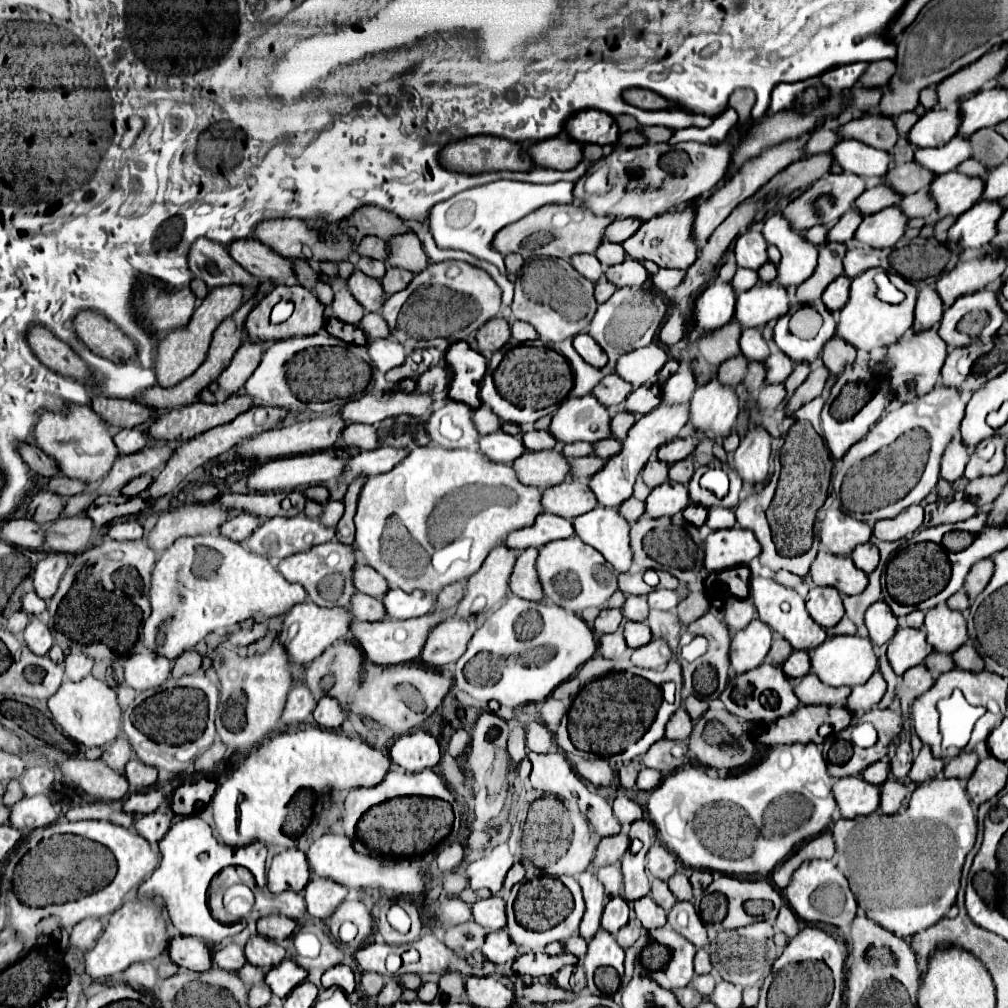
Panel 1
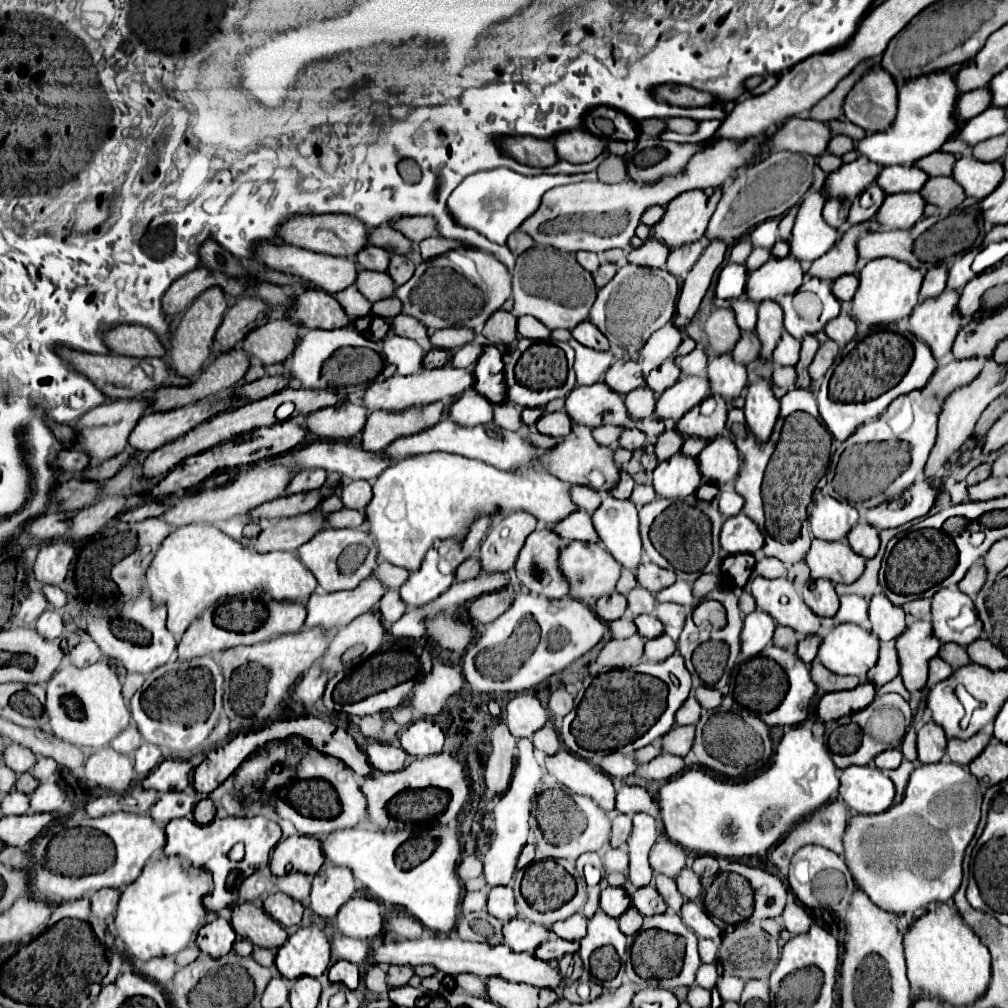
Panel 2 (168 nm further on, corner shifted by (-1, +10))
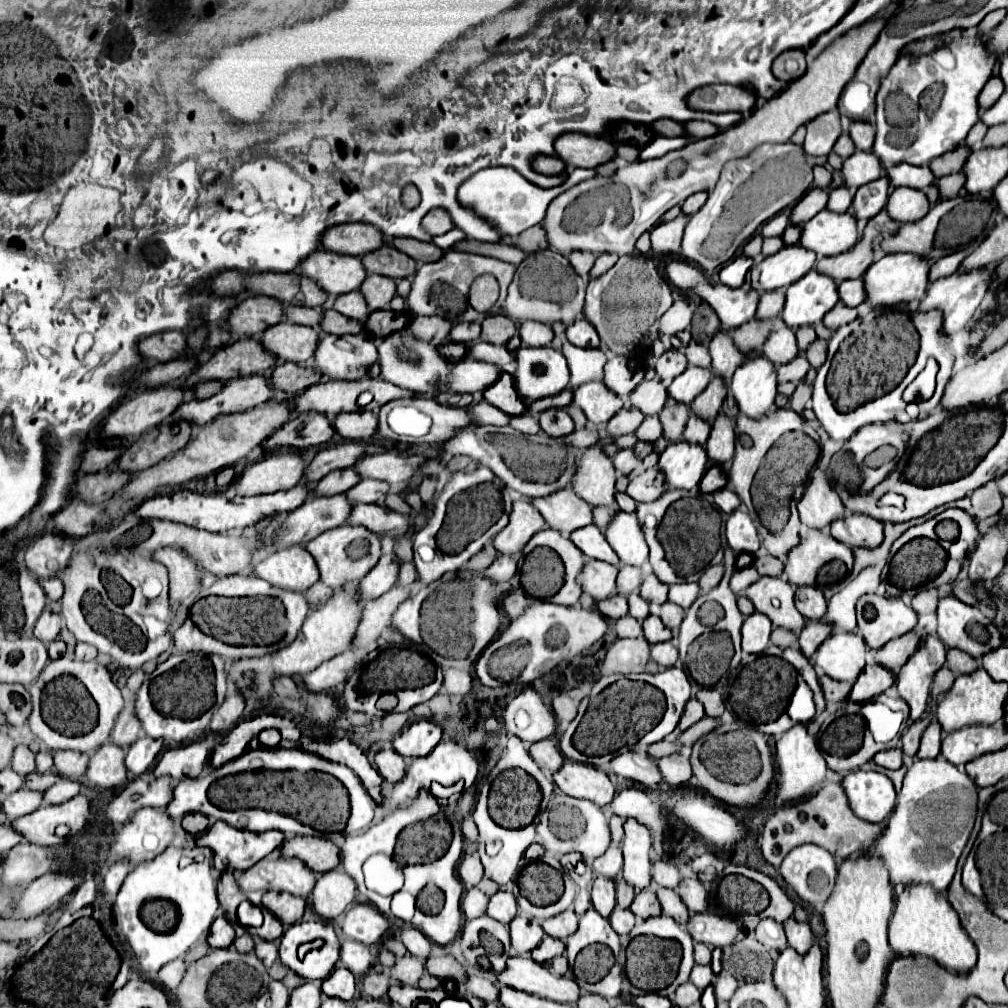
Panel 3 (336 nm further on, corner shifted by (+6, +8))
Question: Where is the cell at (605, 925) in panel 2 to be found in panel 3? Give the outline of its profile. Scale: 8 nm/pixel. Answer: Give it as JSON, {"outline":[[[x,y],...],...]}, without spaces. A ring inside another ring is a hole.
{"outline":[[[590,907],[582,919],[580,919],[580,925],[578,925],[578,931],[574,935],[568,937],[566,941],[566,957],[570,961],[570,965],[574,965],[574,959],[576,955],[592,945],[592,943],[606,943],[610,945],[614,951],[620,947],[620,937],[618,933],[610,927],[608,919],[604,919],[594,907]]]}

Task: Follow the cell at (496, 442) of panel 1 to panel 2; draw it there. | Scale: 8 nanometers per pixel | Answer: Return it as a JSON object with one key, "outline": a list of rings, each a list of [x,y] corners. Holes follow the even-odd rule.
{"outline":[[[533,433],[533,435],[529,435],[529,439],[531,439],[533,445],[539,447],[541,451],[549,451],[549,449],[553,449],[553,447],[561,441],[559,437],[547,437],[547,435],[541,435],[541,433]]]}

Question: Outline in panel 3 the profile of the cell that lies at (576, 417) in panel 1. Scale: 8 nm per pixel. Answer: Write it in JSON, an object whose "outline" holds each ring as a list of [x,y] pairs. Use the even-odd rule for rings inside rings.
{"outline":[[[586,383],[582,387],[578,387],[574,391],[574,405],[578,405],[586,419],[596,423],[596,425],[604,425],[612,419],[612,415],[616,415],[622,409],[622,399],[610,391],[604,383]]]}

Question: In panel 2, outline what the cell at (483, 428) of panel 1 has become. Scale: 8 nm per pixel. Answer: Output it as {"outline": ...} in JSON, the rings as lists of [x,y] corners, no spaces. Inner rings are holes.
{"outline":[[[501,403],[495,405],[495,425],[501,429],[509,429],[509,431],[519,431],[523,425],[521,421],[521,411],[523,407],[515,407],[511,403]]]}

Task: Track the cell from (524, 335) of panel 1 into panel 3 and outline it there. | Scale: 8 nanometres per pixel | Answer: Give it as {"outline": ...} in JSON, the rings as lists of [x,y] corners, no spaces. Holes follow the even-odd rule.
{"outline":[[[524,321],[518,325],[518,335],[522,343],[526,343],[528,347],[544,347],[550,345],[554,331],[548,325],[540,325],[536,321]]]}

